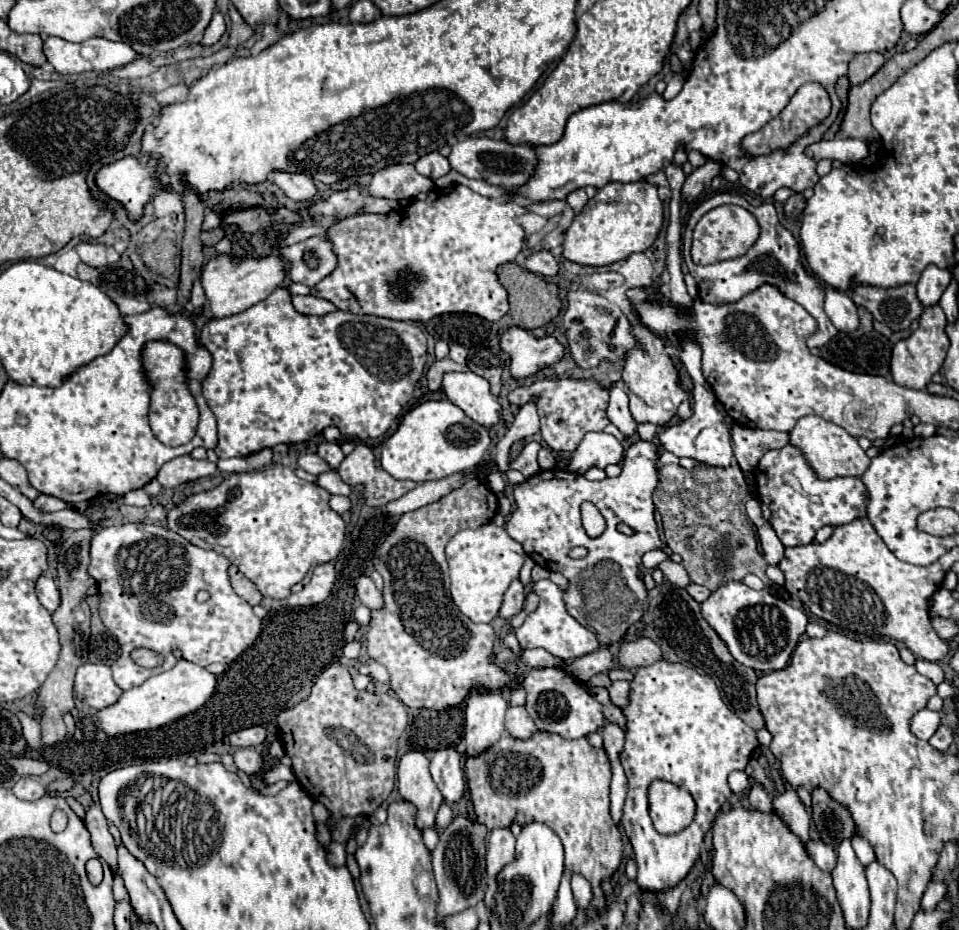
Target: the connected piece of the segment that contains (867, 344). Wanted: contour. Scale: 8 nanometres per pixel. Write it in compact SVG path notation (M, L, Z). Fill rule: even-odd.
M859 308L859 318L861 326L855 332L849 334L837 334L829 344L825 344L819 354L829 360L831 364L837 364L849 372L863 372L863 374L877 374L877 376L889 376L889 358L891 358L891 344L885 336L881 336L873 328L873 316L865 310Z

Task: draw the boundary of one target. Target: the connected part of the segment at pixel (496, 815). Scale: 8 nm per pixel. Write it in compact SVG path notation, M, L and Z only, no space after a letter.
M537 732L529 740L517 740L517 738L505 736L495 746L485 750L481 756L467 758L465 770L467 770L467 784L471 790L471 800L475 806L477 820L483 822L489 830L509 828L513 822L521 826L529 822L547 824L561 838L565 846L565 872L585 876L593 888L591 906L595 910L603 910L605 896L603 896L601 880L611 878L623 858L621 832L609 814L611 768L609 768L605 750L593 748L587 742L587 738L565 740L549 732Z

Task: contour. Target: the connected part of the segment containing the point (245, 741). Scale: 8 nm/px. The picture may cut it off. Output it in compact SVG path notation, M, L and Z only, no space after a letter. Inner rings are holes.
M251 726L229 734L229 744L233 748L255 748L265 742L265 736L267 736L267 730L263 726Z

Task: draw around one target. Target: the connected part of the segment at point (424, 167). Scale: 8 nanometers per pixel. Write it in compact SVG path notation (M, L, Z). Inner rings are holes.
M429 152L429 154L421 156L421 160L417 160L415 168L417 168L419 174L429 176L431 180L435 180L435 178L439 178L439 176L445 176L445 174L451 170L447 158L441 156L439 152Z

